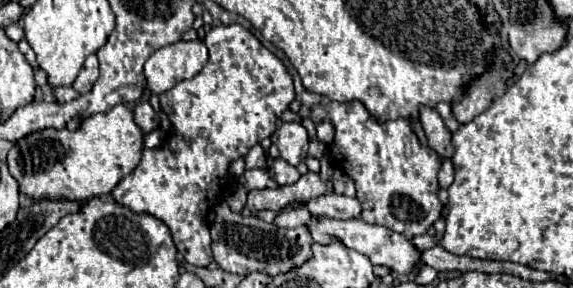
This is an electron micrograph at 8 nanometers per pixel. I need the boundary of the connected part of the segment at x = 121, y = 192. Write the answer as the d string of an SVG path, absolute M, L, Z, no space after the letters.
M241 24L213 26L205 36L209 50L207 64L191 78L175 84L171 90L159 94L161 108L171 120L171 134L161 148L145 148L139 166L127 174L111 192L115 202L131 208L133 212L145 212L163 220L173 236L173 242L181 258L193 266L209 266L211 256L211 234L207 214L219 202L219 196L231 184L229 166L233 160L246 155L250 148L270 137L276 130L277 118L295 98L293 80L283 62L269 52L251 32Z

